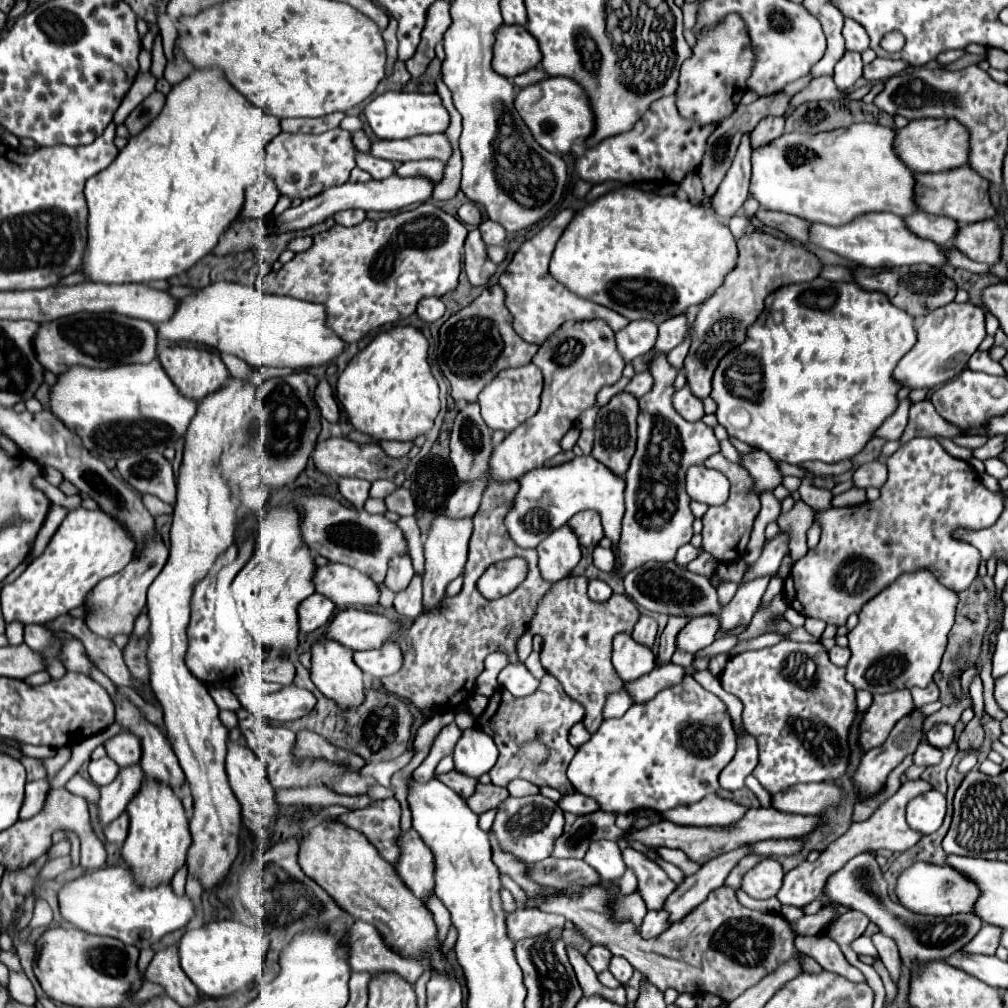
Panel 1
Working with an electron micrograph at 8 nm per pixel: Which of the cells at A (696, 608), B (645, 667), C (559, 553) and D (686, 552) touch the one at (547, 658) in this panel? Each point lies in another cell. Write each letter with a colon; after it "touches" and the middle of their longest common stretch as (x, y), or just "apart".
A: touches (633, 601)
B: touches (611, 655)
C: touches (561, 579)
D: apart

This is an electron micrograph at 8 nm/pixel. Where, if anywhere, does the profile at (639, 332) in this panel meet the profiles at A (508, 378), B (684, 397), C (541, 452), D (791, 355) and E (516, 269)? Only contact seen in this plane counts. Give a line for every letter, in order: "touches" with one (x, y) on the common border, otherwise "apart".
A: apart
B: apart
C: touches (617, 348)
D: apart
E: touches (623, 327)

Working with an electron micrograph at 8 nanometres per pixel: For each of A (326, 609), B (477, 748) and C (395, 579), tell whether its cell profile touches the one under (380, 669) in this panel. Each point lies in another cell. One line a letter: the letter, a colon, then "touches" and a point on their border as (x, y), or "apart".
A: apart
B: apart
C: apart

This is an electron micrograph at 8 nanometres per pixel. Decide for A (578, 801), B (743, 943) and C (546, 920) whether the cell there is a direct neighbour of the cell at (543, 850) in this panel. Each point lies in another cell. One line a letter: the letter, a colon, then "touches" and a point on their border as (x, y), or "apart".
A: touches (560, 806)
B: touches (509, 851)
C: apart

